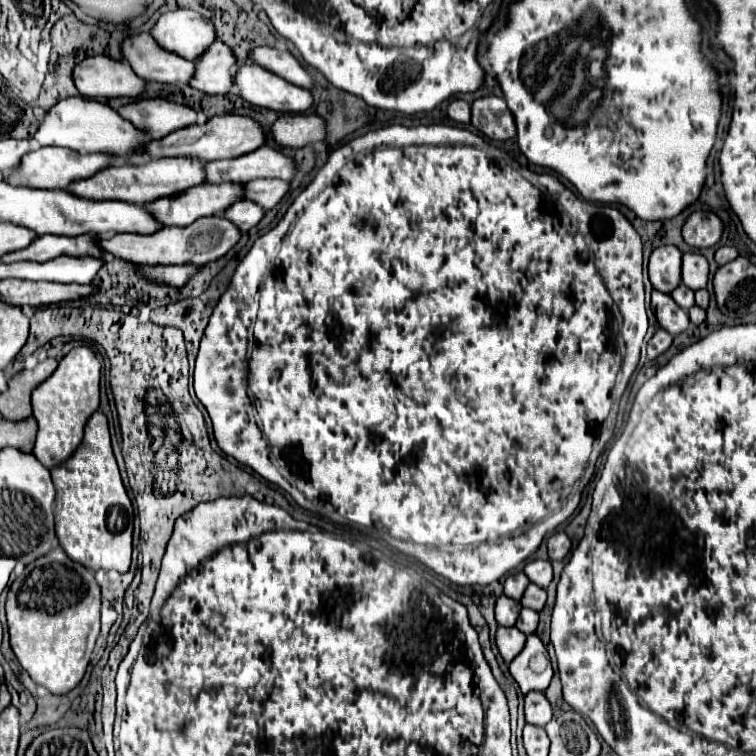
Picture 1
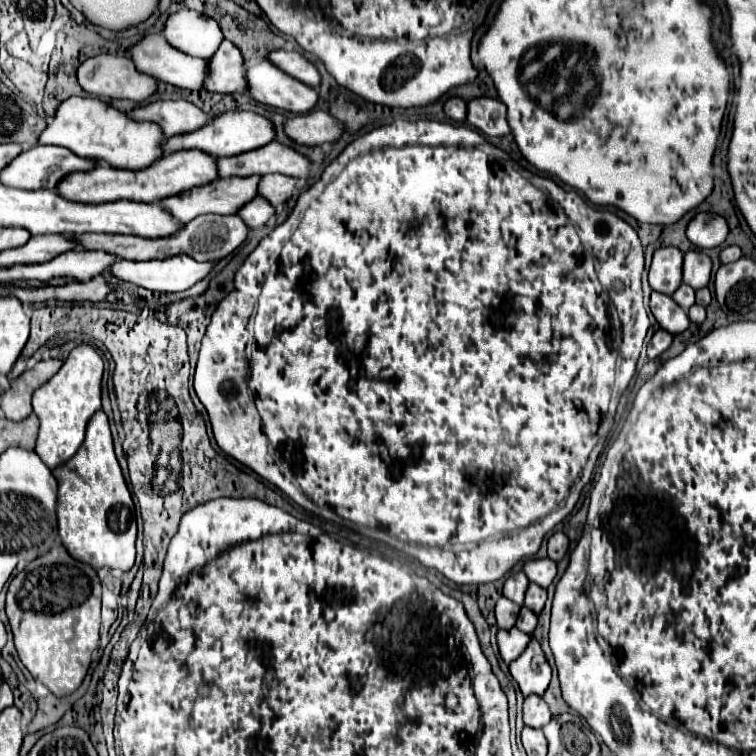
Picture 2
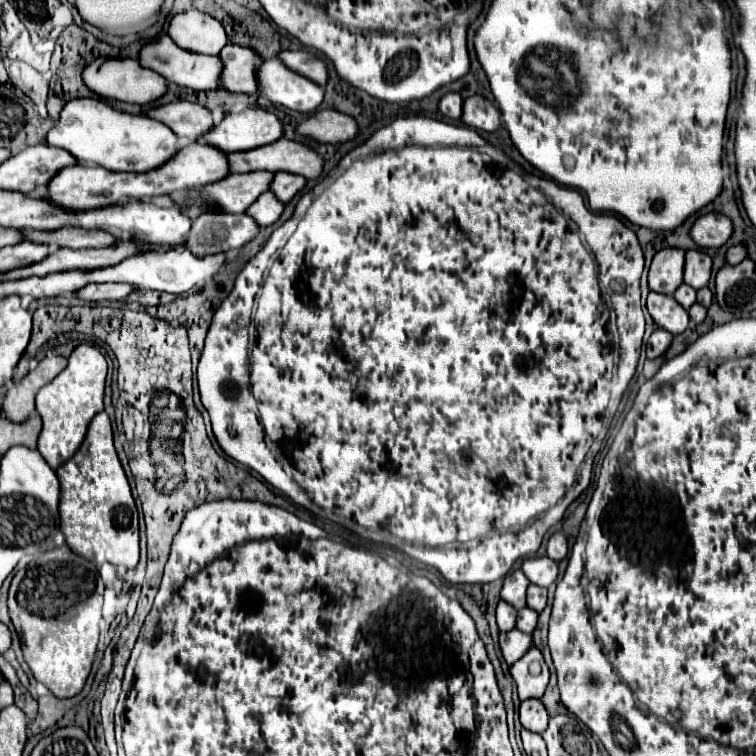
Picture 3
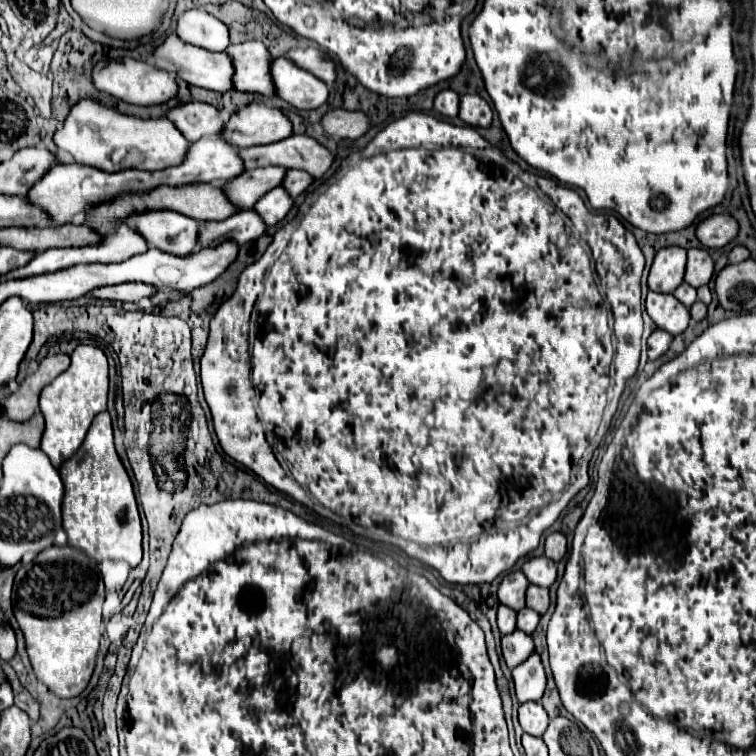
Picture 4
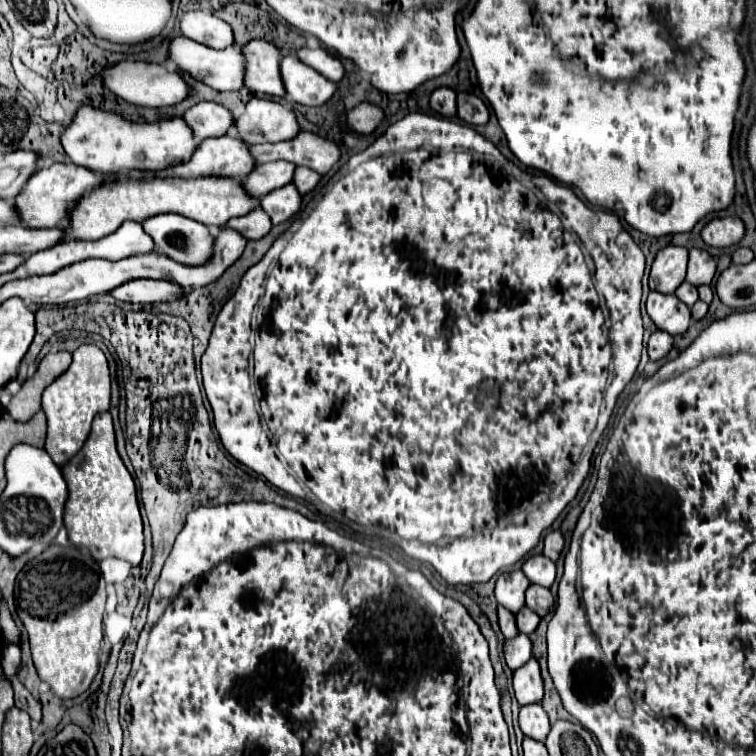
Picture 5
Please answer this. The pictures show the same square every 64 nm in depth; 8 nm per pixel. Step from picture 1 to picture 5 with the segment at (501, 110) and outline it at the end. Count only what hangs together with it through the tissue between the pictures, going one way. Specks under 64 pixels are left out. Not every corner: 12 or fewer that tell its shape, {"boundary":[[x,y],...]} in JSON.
{"boundary":[[458,92],[458,118],[486,124],[488,108],[478,96]]}

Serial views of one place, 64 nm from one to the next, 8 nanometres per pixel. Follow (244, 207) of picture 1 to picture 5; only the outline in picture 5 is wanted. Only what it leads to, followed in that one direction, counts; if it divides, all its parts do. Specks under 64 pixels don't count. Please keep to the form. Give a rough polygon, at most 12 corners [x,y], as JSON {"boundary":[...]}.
{"boundary":[[294,184],[262,196],[262,210],[276,226],[300,210]]}

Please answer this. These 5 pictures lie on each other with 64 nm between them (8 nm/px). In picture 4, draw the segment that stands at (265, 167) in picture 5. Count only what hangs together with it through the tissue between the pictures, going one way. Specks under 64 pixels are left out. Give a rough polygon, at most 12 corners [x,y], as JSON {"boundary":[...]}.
{"boundary":[[284,166],[246,170],[224,190],[238,208],[250,210],[284,182]]}

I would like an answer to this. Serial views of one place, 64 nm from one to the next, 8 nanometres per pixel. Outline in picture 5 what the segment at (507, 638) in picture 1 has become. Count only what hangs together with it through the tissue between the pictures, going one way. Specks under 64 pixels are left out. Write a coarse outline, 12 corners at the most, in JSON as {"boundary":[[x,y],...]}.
{"boundary":[[526,634],[504,642],[510,670],[518,670],[532,658]]}

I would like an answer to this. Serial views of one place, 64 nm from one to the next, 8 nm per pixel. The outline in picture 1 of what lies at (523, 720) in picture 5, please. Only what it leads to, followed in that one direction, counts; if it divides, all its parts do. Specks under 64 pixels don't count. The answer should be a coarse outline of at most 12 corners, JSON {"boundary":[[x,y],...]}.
{"boundary":[[542,692],[524,698],[526,722],[546,726],[552,706]]}

